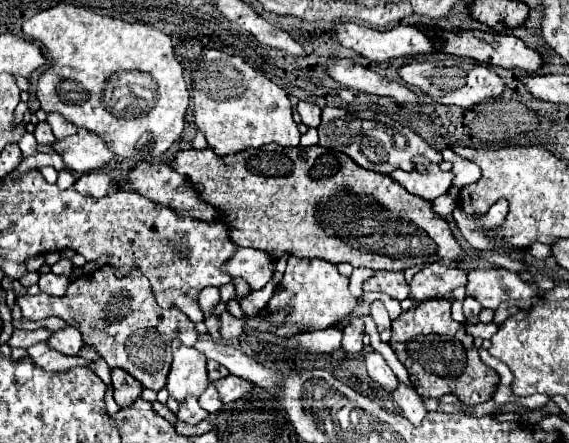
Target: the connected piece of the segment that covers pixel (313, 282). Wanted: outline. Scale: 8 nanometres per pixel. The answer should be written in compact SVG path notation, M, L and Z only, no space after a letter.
M291 257L283 275L279 291L271 297L267 309L289 309L289 323L303 323L309 329L327 329L345 319L357 305L357 299L349 291L349 279L337 271L337 265L323 259L297 259Z

